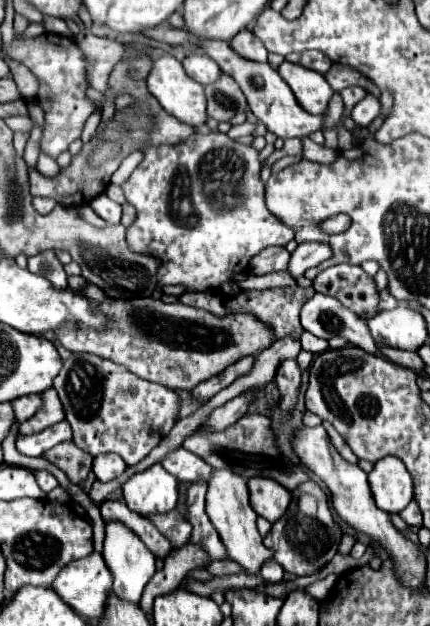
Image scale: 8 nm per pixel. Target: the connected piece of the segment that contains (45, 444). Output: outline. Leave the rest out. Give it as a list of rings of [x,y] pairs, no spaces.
[[[61,420],[55,426],[49,426],[47,430],[17,438],[17,450],[25,456],[41,456],[49,448],[67,440],[71,440],[71,426],[65,420]]]

